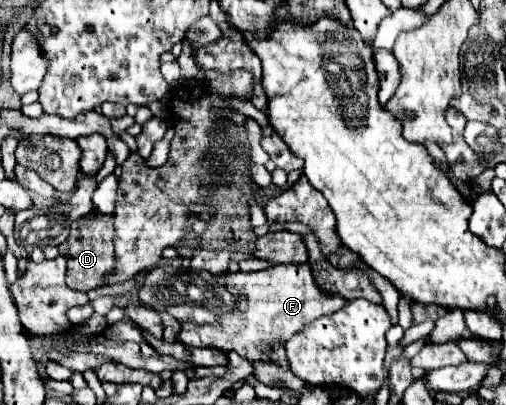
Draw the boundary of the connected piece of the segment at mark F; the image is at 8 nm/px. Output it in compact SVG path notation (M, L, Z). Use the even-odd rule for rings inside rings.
M273 264L259 272L235 272L225 274L225 286L233 296L245 292L249 296L249 308L245 314L233 310L221 316L213 324L181 322L179 340L189 346L215 346L223 350L235 350L247 360L267 360L271 346L277 342L287 342L303 326L317 320L321 314L337 312L345 306L347 298L341 294L331 294L319 288L309 264Z

